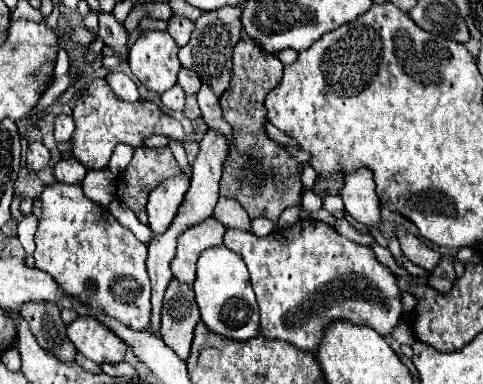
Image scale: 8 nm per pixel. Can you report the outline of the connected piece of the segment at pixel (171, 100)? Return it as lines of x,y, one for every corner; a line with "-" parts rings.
175,84
165,94
161,94
161,102
169,110
183,110
185,108
185,92
183,92
183,88
179,84

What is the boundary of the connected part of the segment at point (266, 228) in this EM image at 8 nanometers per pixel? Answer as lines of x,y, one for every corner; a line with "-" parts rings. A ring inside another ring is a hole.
256,218
251,220
251,232
256,236
266,236
271,232
277,230
276,223
266,219
266,218

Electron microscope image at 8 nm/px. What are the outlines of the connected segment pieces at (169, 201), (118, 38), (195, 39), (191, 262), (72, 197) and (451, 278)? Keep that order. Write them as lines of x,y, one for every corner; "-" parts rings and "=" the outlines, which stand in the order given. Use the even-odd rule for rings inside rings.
181,170
177,178
161,182
149,196
147,202
147,214
149,214
149,228
153,230
153,236
167,230
171,220
175,218
181,200
185,198
185,192
189,188
191,174
=
99,14
99,38
107,46
113,46
119,56
127,54
127,32
113,14
=
223,6
213,12
203,12
203,16
195,22
195,30
187,46
179,50
181,66
197,72
215,92
221,96
229,86
229,72
231,72
231,52
235,44
241,40
241,8
239,6
=
207,218
195,228
189,228
177,238
177,254
175,260
171,260
171,272
179,282
193,284
195,280
195,262
201,252
207,248
215,248
223,244
225,226
215,220
=
57,182
47,186
41,194
41,210
43,218
39,220
39,228
35,234
35,266
55,278
55,282
71,296
83,300
93,308
101,308
109,312
109,316
117,318
123,324
129,324
135,330
145,330
149,326
151,314
151,284
145,270
147,246
141,244
127,228
123,228
107,208
91,202
79,184
63,184
=
445,256
445,262
441,262
429,276
429,286
435,288
437,292
449,292
453,282
455,282
455,270
453,262
449,262
449,256

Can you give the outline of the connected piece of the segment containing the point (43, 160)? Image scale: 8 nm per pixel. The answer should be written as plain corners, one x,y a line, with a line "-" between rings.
29,144
27,148
27,168
29,170
45,170
49,164
49,150
45,148
45,144

